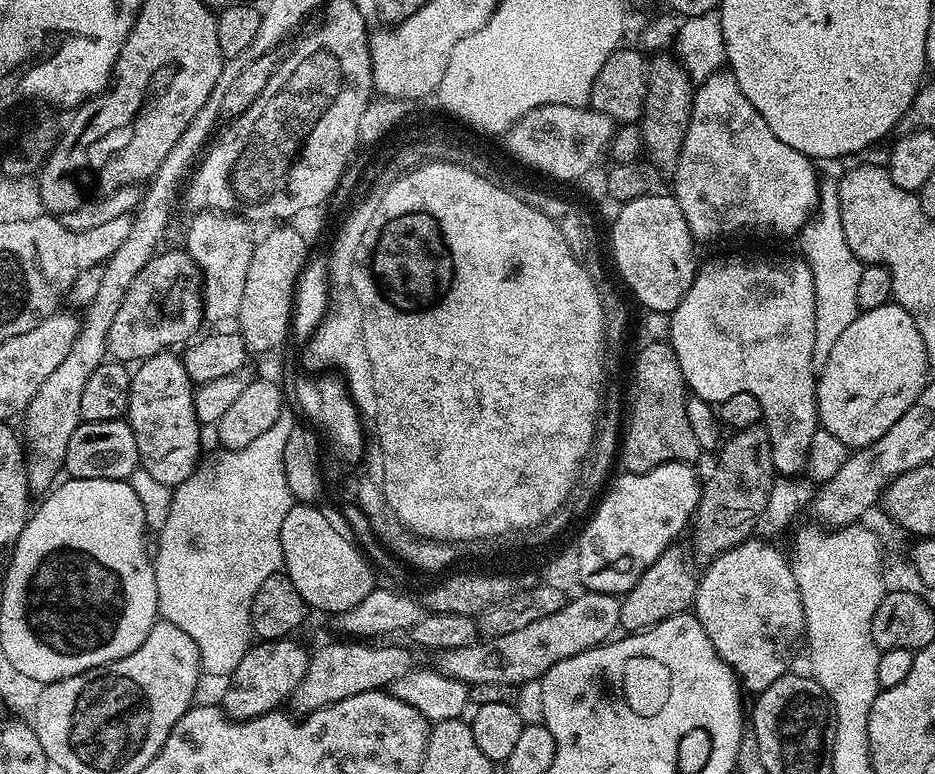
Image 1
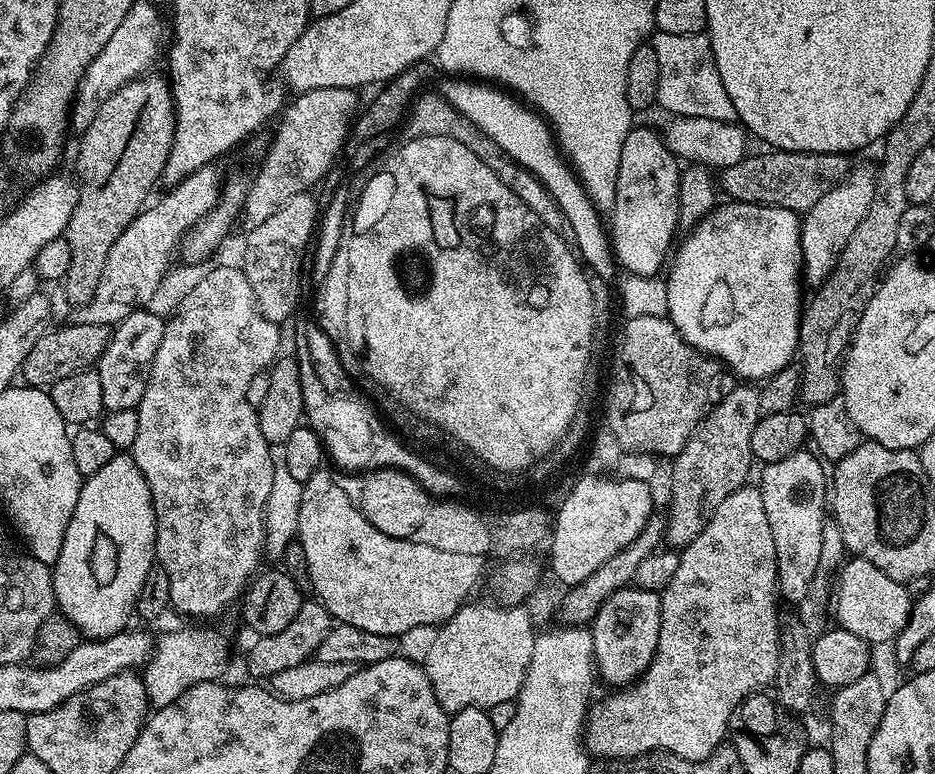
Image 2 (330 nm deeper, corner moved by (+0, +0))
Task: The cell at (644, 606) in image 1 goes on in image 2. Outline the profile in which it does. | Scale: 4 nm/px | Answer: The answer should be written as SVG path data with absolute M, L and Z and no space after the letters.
M738 386L734 390L730 390L730 394L726 394L722 399L710 409L704 416L704 421L698 425L692 432L691 438L686 442L684 449L676 455L671 461L672 464L672 501L668 504L668 512L666 511L666 519L664 521L664 544L672 550L683 550L687 548L690 542L694 542L694 538L698 538L698 534L702 534L702 530L706 526L706 522L710 522L710 518L714 514L714 510L718 506L722 506L722 502L726 498L730 498L730 494L734 494L734 490L745 487L748 476L748 467L754 464L754 459L750 448L750 434L754 431L755 424L760 420L760 388L756 386Z

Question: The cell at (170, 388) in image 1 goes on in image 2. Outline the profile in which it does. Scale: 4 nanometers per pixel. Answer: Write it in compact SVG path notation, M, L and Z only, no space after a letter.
M139 310L129 314L111 329L109 344L97 361L94 370L102 378L102 402L108 412L139 408L144 387L152 376L152 363L158 346L162 346L165 317L152 310Z

